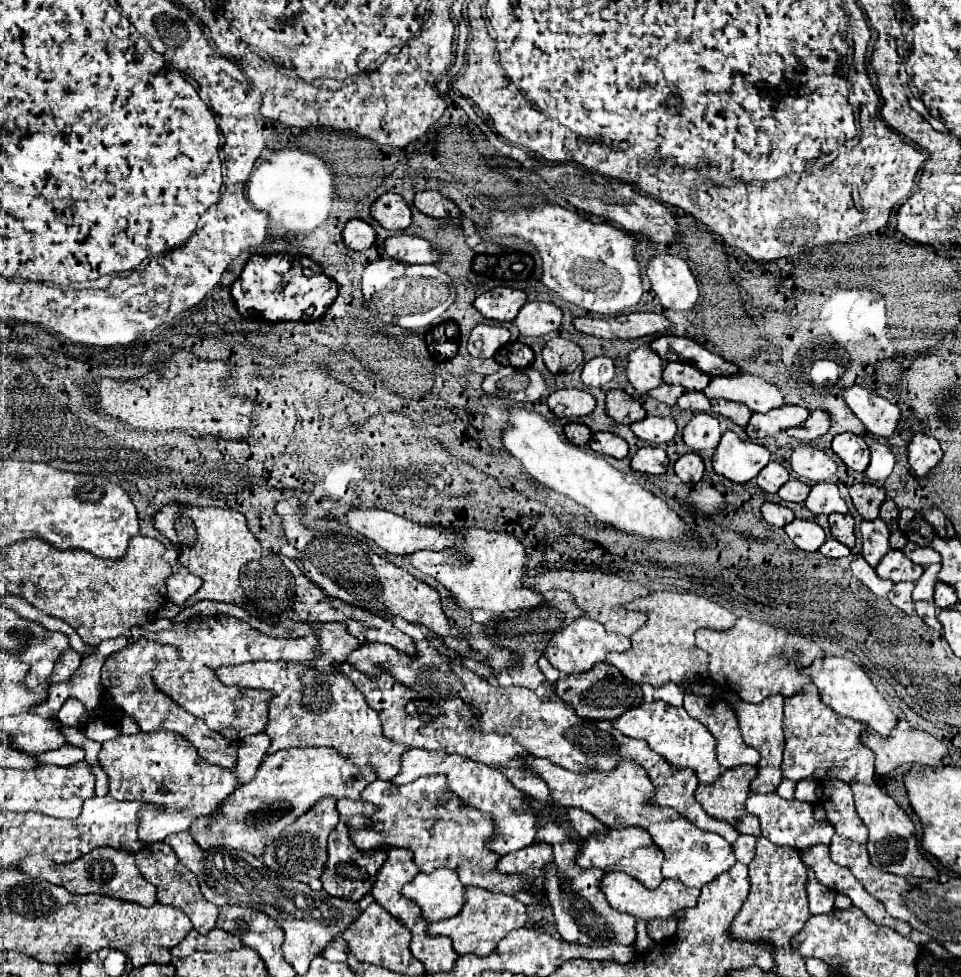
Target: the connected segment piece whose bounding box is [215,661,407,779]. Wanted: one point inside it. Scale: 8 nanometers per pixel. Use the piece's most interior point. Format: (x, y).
(310, 709)

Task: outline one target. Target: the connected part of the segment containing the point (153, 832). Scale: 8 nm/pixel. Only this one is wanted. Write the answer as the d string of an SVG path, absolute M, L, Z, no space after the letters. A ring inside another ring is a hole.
M169 731L119 735L103 743L99 765L109 775L111 797L143 799L151 803L141 809L139 819L139 837L145 843L157 843L171 833L189 831L195 817L211 813L213 807L235 789L233 771L203 761L185 739ZM155 805L165 805L165 811L159 813Z

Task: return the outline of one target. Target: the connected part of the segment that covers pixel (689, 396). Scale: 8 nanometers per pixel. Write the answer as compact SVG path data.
M691 391L691 393L683 393L677 399L677 405L685 411L693 411L693 413L711 413L713 405L711 399L707 399L701 391Z

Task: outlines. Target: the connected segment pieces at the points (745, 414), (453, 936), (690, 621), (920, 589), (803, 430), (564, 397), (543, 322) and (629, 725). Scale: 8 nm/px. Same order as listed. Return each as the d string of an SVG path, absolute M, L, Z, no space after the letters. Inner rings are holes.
M719 399L715 401L715 413L731 419L733 423L745 427L749 417L751 417L751 411L749 407L745 407L743 403L733 403L733 401L727 401L727 399Z
M471 887L465 891L465 905L463 909L449 919L431 923L427 929L427 935L445 935L453 941L453 949L457 951L457 955L467 955L467 953L475 953L475 955L491 955L497 947L497 943L513 929L521 929L527 921L527 909L523 903L519 903L517 899L509 897L509 895L501 895L501 893L491 893L485 889L477 889Z
M649 593L647 597L635 599L625 605L631 611L645 611L647 623L631 635L633 647L623 653L609 655L607 663L617 667L625 679L639 685L663 687L665 683L701 683L701 669L703 681L707 679L707 653L695 647L695 631L701 627L709 629L729 629L737 617L723 609L721 605L695 595L695 593Z
M939 565L925 567L925 573L915 583L915 591L913 591L913 599L915 601L929 601L929 603L933 603L933 589L935 589L935 583L937 583L939 569L941 569Z
M813 411L809 415L809 419L805 419L805 423L801 423L801 427L791 427L787 431L789 437L799 439L799 441L813 441L821 435L825 435L829 429L829 415L825 411Z
M561 389L555 391L547 397L547 405L553 411L557 405L565 405L563 417L567 419L577 419L583 417L587 413L591 413L595 409L595 399L587 393L587 391L579 391L579 389Z
M533 301L525 303L519 311L515 325L525 337L543 337L559 329L561 325L561 309L553 303Z
M643 701L637 707L631 707L621 717L613 721L615 729L631 739L643 739L649 747L659 753L671 767L675 769L691 769L695 771L701 785L713 783L721 775L721 765L715 755L715 739L713 735L693 717L687 715L683 707L671 707L665 701Z

